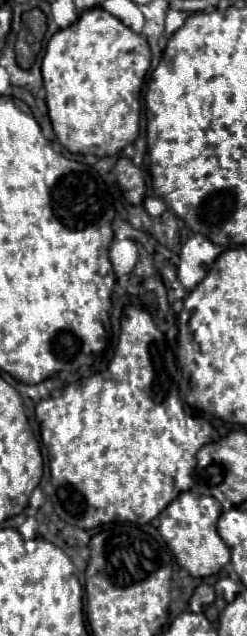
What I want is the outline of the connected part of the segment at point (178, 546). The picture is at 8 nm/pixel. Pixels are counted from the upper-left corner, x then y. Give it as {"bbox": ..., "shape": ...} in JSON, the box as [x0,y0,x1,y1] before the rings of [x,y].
{"bbox":[159,491,231,577],"shape":[[[193,491],[181,493],[159,515],[159,533],[167,547],[173,551],[177,563],[193,577],[209,577],[219,573],[229,561],[231,553],[223,539],[217,535],[217,519],[221,515],[221,503],[215,497],[205,497]]]}

